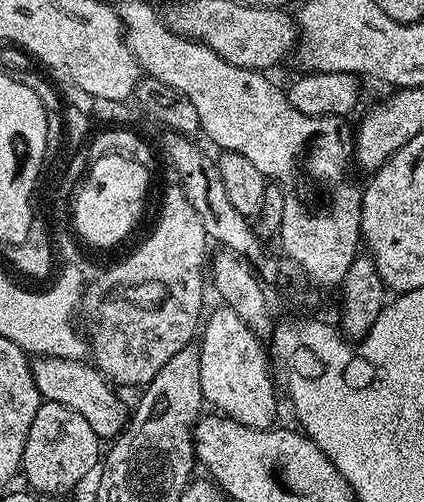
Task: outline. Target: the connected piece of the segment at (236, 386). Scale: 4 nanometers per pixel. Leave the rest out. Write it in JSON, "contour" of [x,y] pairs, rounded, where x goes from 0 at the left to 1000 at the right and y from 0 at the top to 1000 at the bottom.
{"contour":[[[526,608],[512,612],[493,635],[488,629],[479,637],[467,667],[481,801],[498,809],[502,803],[517,825],[583,851],[611,859],[639,853],[651,835],[651,779],[632,741],[634,701],[561,624]]]}

